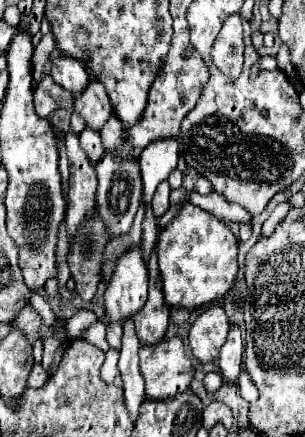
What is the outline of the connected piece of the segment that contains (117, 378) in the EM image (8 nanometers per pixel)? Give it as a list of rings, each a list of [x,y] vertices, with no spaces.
[[[110,348],[105,353],[105,356],[105,361],[101,368],[101,377],[104,377],[104,381],[108,381],[112,385],[122,387],[122,377],[118,369],[119,351]]]

